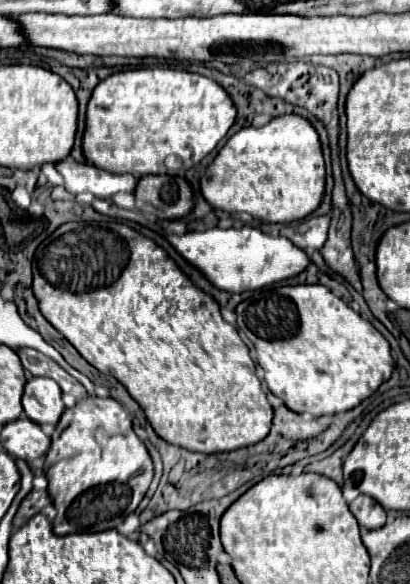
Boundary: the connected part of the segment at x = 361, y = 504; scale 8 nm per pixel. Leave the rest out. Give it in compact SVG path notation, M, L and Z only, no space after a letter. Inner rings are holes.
M362 494L350 504L350 512L356 516L358 524L368 530L384 526L384 522L386 522L386 510L382 510L382 506L378 506L378 502L374 502L374 498L368 498Z

